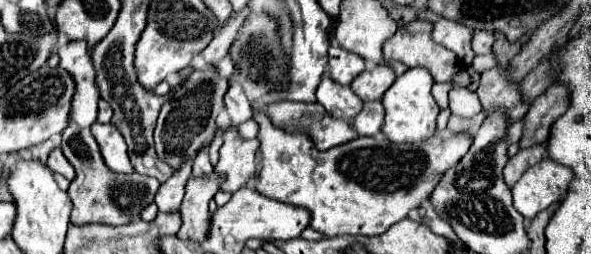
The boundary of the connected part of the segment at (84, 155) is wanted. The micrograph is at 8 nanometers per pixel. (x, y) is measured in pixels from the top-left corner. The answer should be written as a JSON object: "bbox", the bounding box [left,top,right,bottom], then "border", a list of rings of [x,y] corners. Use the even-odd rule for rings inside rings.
{"bbox":[59,41,159,225],"border":[[[85,41],[65,43],[59,49],[59,57],[61,57],[59,65],[67,73],[71,73],[71,77],[77,85],[77,93],[73,95],[73,105],[71,105],[71,113],[69,113],[69,125],[63,131],[63,145],[61,145],[65,157],[75,167],[75,179],[71,181],[71,185],[67,189],[71,201],[73,201],[71,221],[75,225],[83,225],[83,223],[125,225],[125,223],[131,223],[133,217],[137,217],[141,213],[141,209],[145,209],[153,201],[153,197],[159,189],[159,181],[153,177],[139,175],[139,173],[117,175],[107,169],[107,165],[103,163],[103,157],[97,149],[97,141],[93,141],[93,135],[91,135],[91,125],[97,119],[99,91],[95,85],[95,69],[91,63],[91,53],[87,51],[87,43]]]}

